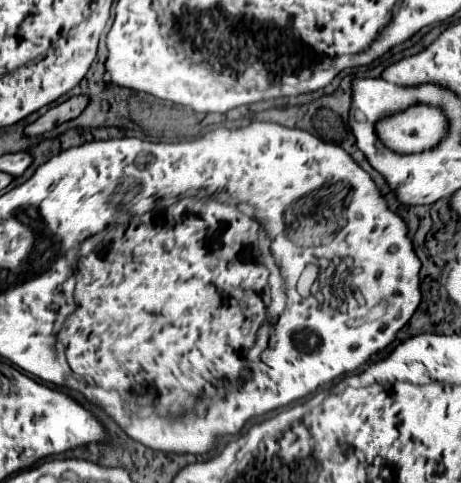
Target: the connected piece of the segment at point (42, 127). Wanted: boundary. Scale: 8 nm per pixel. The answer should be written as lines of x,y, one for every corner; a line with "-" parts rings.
79,95
79,97
71,97
67,99
65,103
59,103
55,107
51,107
43,117
39,117
37,121
29,123
25,127
25,137
33,139
33,137
41,137
43,133
49,133
53,131
57,125
69,121
69,119
75,119
87,105
87,97
85,95

